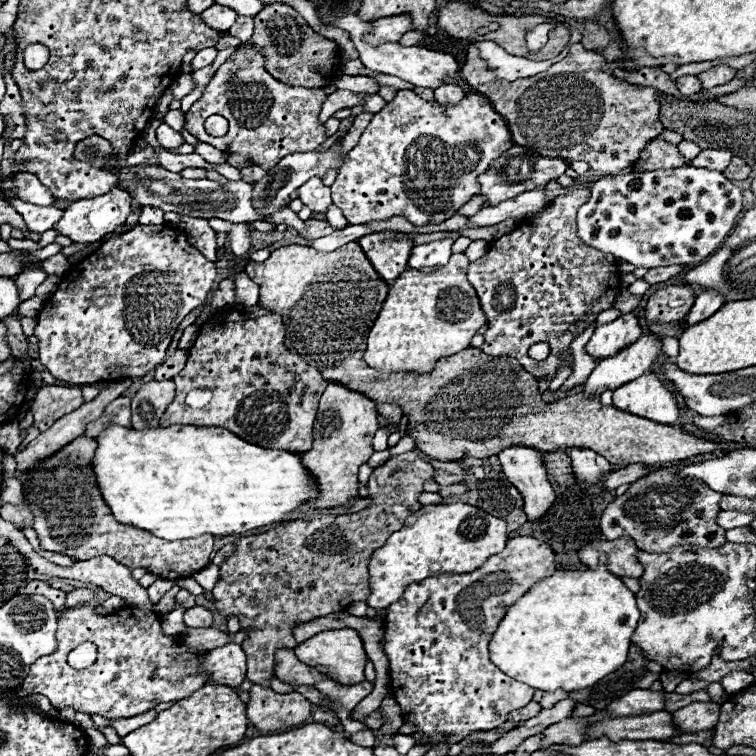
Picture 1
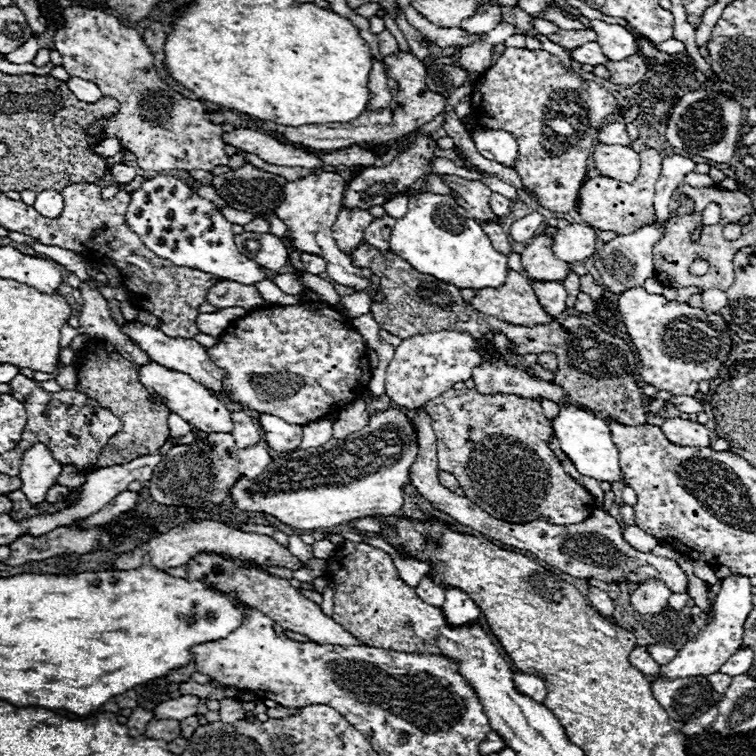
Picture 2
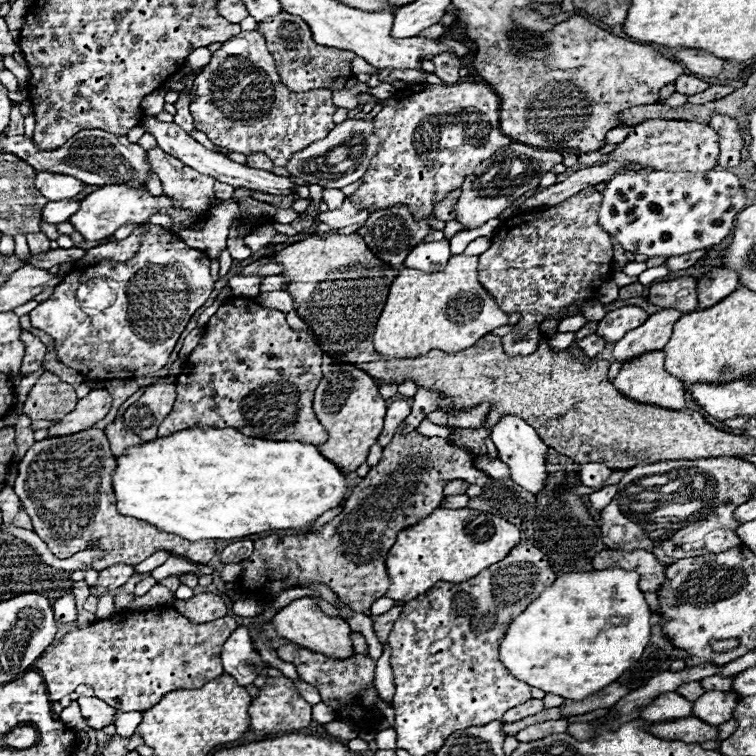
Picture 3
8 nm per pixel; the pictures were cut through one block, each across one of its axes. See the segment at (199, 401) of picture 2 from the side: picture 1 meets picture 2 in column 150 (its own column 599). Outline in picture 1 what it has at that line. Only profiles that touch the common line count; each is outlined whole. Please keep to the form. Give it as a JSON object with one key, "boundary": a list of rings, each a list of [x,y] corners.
{"boundary":[[[640,336],[612,358],[600,360],[584,384],[584,396],[614,390],[638,376],[646,374],[652,362],[662,354],[662,340],[658,336]]]}

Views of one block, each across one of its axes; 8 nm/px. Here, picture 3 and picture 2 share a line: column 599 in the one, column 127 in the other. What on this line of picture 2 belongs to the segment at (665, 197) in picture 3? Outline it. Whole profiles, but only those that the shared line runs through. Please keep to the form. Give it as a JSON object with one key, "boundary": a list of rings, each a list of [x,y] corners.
{"boundary":[[[156,176],[146,180],[140,190],[132,192],[126,224],[156,256],[172,260],[176,266],[188,266],[206,274],[220,276],[238,284],[256,286],[266,280],[262,266],[238,252],[234,244],[232,224],[206,198],[200,198],[186,180],[174,176]]]}

